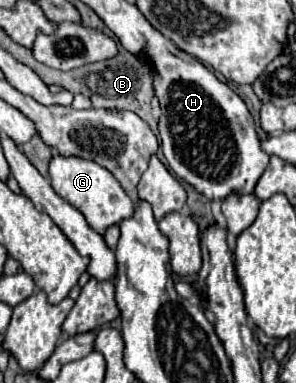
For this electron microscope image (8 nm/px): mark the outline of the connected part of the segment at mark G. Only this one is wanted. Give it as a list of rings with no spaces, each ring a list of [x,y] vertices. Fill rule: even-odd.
[[[52,154],[48,164],[48,174],[56,194],[62,196],[66,202],[70,202],[76,210],[80,210],[90,228],[96,230],[98,234],[104,234],[108,226],[118,224],[124,218],[132,216],[132,200],[128,198],[128,194],[122,190],[116,178],[94,160],[86,160],[80,156]]]

